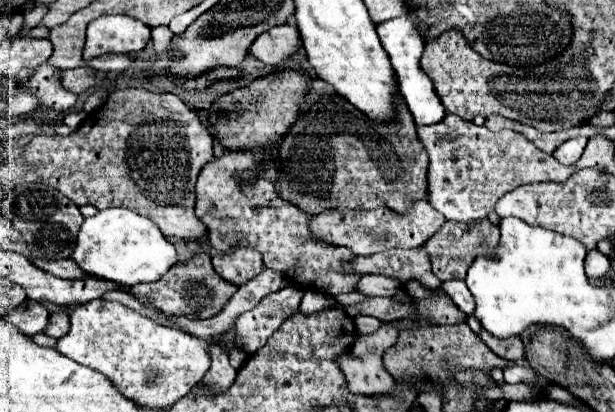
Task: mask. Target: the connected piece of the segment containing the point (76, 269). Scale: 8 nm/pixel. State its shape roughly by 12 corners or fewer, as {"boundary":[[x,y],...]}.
{"boundary":[[30,258],[38,268],[58,278],[86,278],[70,260],[44,262]]}

